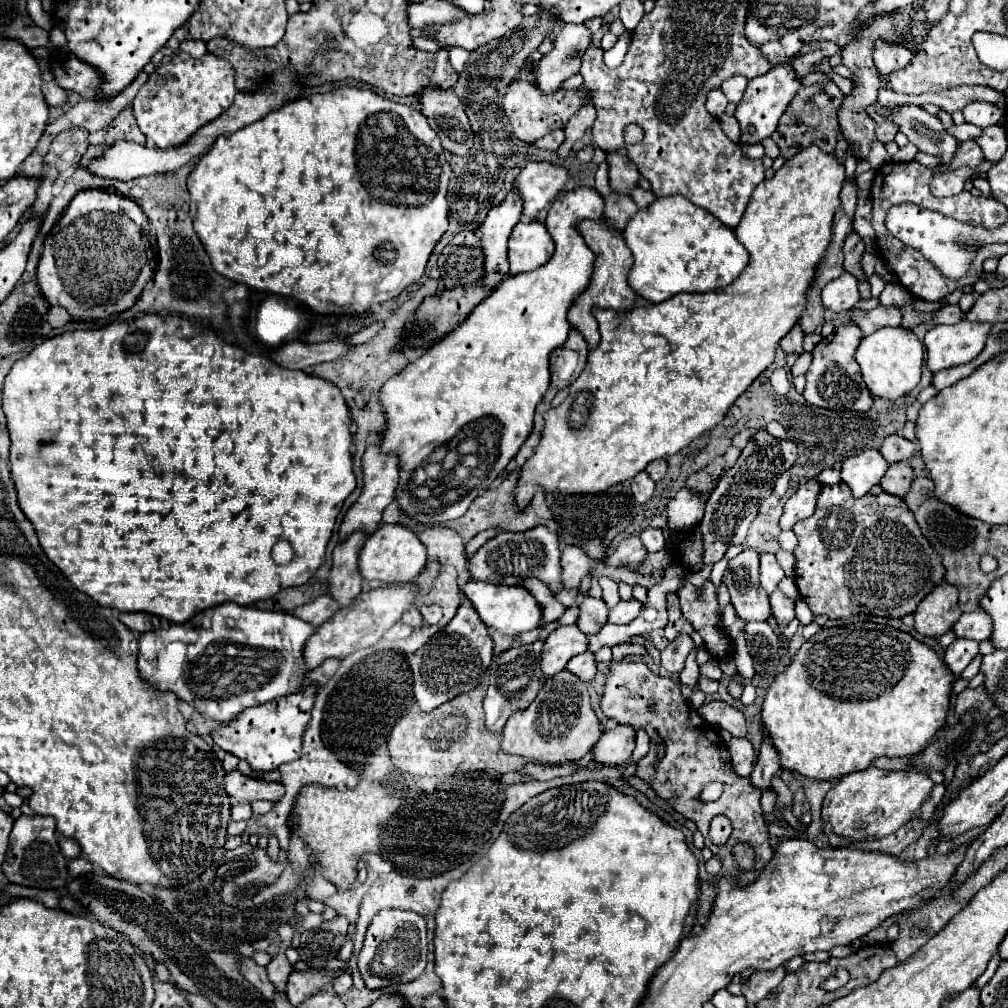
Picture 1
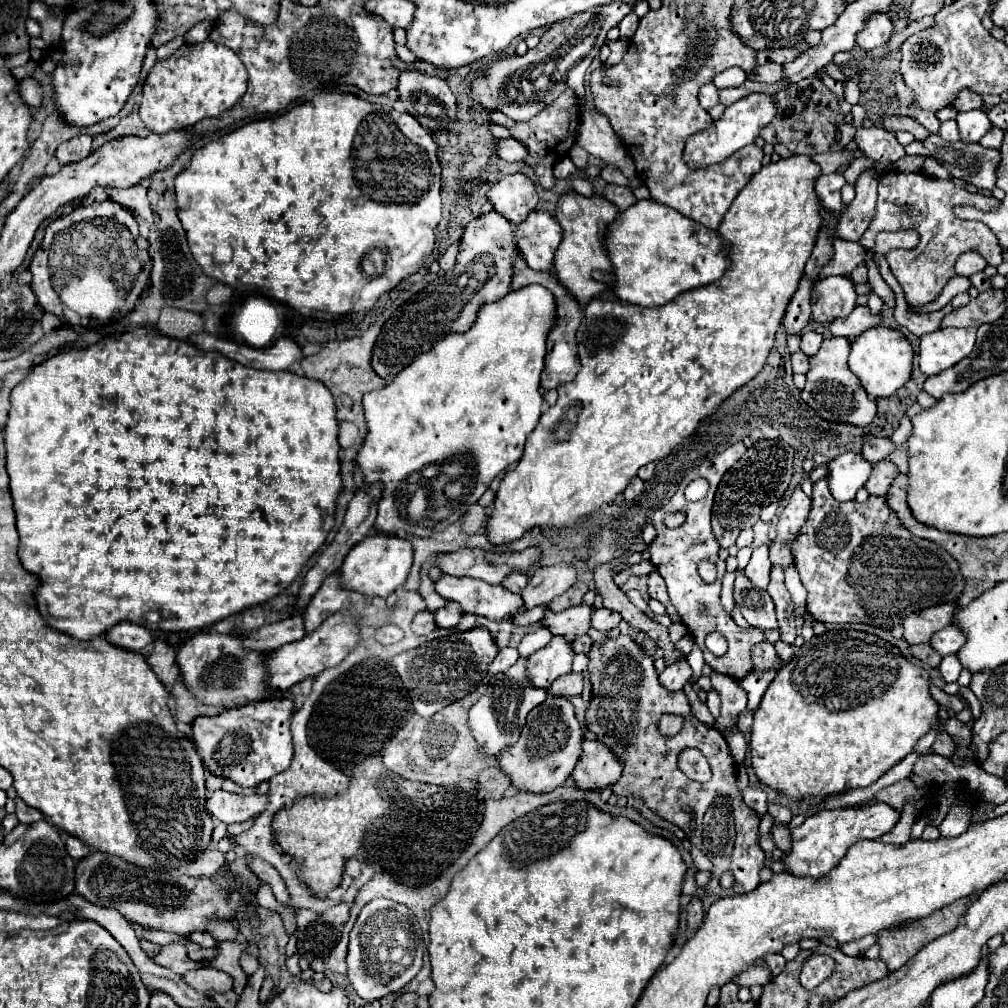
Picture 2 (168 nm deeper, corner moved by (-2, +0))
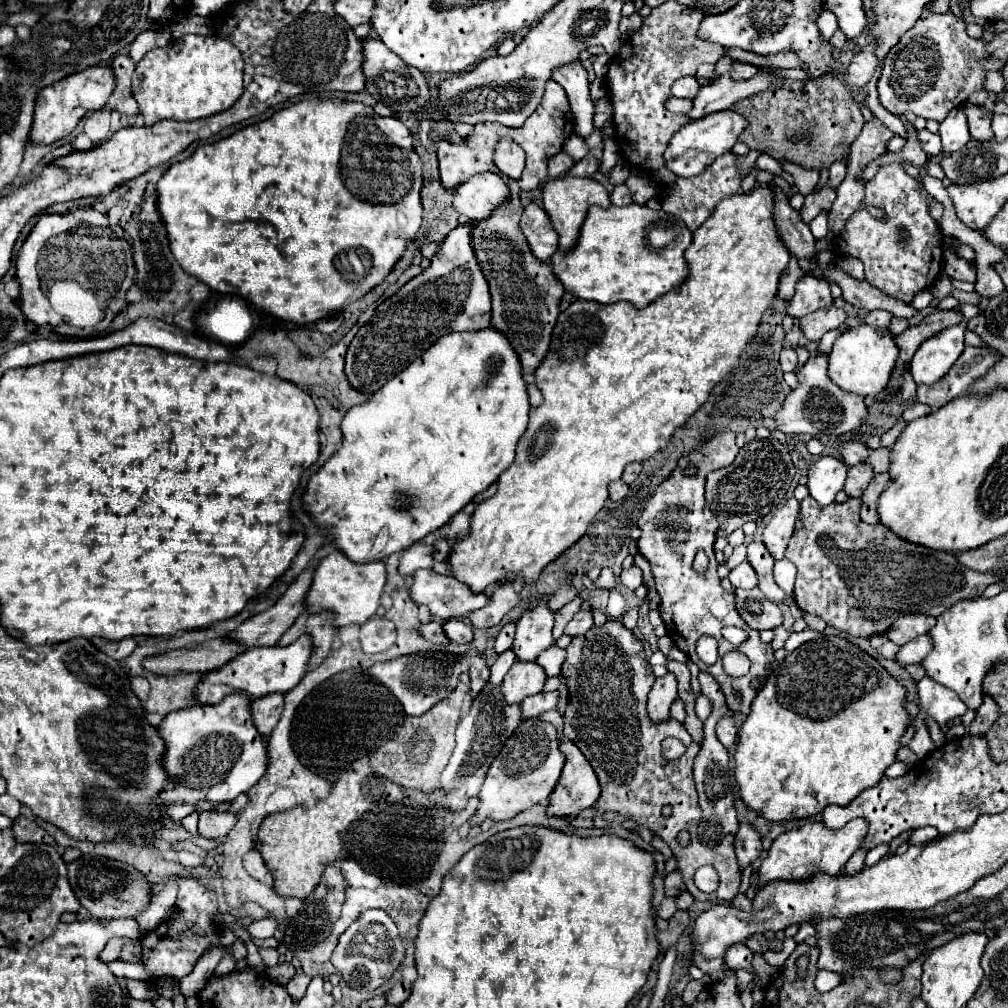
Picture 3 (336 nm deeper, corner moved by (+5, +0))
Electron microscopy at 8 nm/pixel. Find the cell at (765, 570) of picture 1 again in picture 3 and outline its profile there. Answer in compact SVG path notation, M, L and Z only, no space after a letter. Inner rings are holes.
M743 561L739 567L735 567L729 573L729 581L735 589L755 589L757 587L757 575L747 561Z

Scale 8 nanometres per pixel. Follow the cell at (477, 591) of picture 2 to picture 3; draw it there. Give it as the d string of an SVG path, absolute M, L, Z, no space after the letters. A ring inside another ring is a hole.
M429 569L413 573L413 583L409 587L409 597L415 605L425 605L431 615L439 621L451 617L463 617L469 611L487 605L487 595L475 595L465 583L451 575L437 575Z

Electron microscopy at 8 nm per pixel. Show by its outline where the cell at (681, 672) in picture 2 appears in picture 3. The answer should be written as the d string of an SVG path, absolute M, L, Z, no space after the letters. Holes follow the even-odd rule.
M667 673L665 677L659 677L649 691L649 701L647 701L647 711L649 711L649 721L651 723L663 723L669 719L669 707L677 699L677 679Z

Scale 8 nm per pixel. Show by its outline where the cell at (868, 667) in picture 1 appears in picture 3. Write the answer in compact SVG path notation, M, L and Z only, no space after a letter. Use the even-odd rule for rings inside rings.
M823 635L821 639L809 641L805 645L801 645L799 649L795 649L793 653L789 653L783 663L773 665L773 671L767 679L767 683L761 687L759 695L753 699L751 703L751 713L745 719L745 723L739 729L739 741L737 741L737 749L735 749L735 781L739 785L739 795L741 801L751 809L757 811L759 815L763 815L767 821L791 821L791 819L805 819L811 815L821 813L827 805L835 803L839 807L847 805L853 797L857 797L863 789L875 787L875 783L879 783L879 779L883 777L885 769L895 761L897 749L901 747L899 739L907 727L907 723L911 721L907 709L903 707L905 701L905 687L901 687L881 665L879 661L875 661L871 655L863 653L859 647L855 647L853 643L835 637L835 635Z

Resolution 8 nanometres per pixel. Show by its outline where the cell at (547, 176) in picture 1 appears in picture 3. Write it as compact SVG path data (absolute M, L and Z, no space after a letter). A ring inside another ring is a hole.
M479 173L453 189L453 207L471 221L479 221L489 217L507 195L509 189L495 173Z

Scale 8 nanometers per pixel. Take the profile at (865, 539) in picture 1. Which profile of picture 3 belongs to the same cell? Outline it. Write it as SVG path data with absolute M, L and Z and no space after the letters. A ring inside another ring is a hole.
M805 497L801 501L801 529L793 533L785 559L795 563L797 581L795 581L795 603L807 611L819 615L829 627L845 631L853 637L871 637L877 633L885 633L891 623L907 613L923 613L931 617L939 617L945 609L953 607L953 603L963 599L979 597L987 585L999 583L1005 579L1007 571L993 571L993 575L985 575L981 571L973 571L961 565L955 555L945 551L933 551L915 543L907 543L897 539L883 525L869 525L859 519L861 499L847 499L837 505L831 503L821 507L813 497Z

